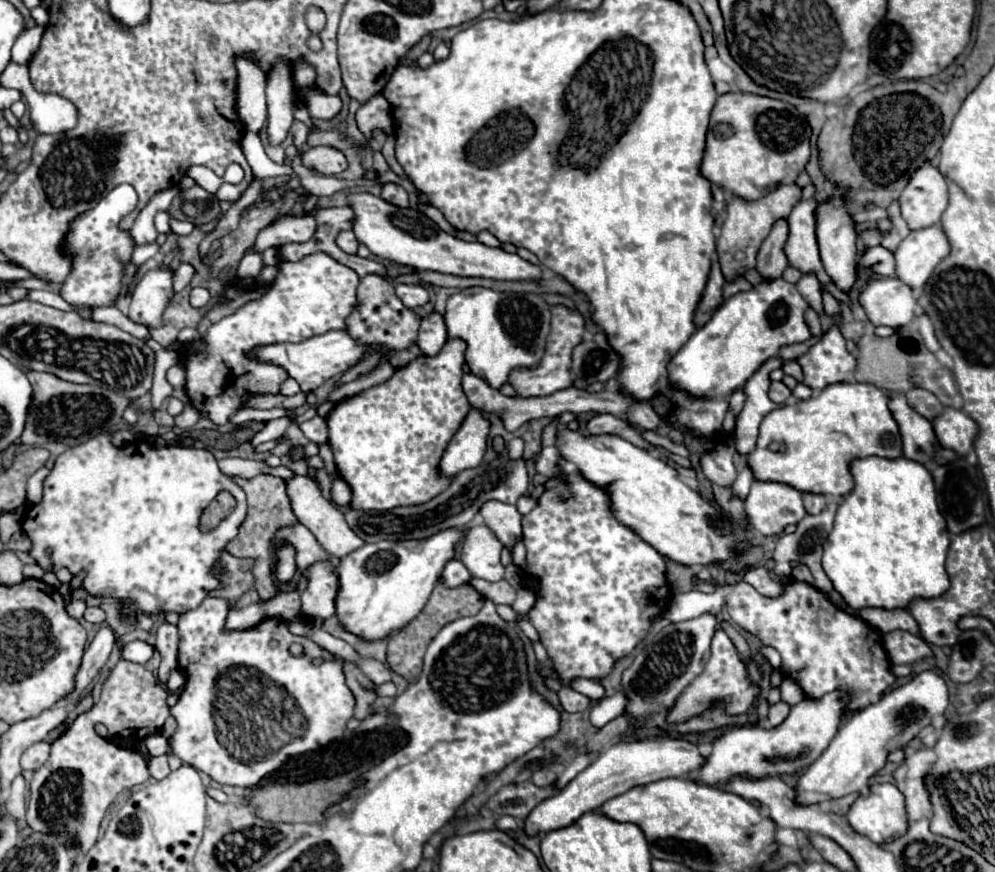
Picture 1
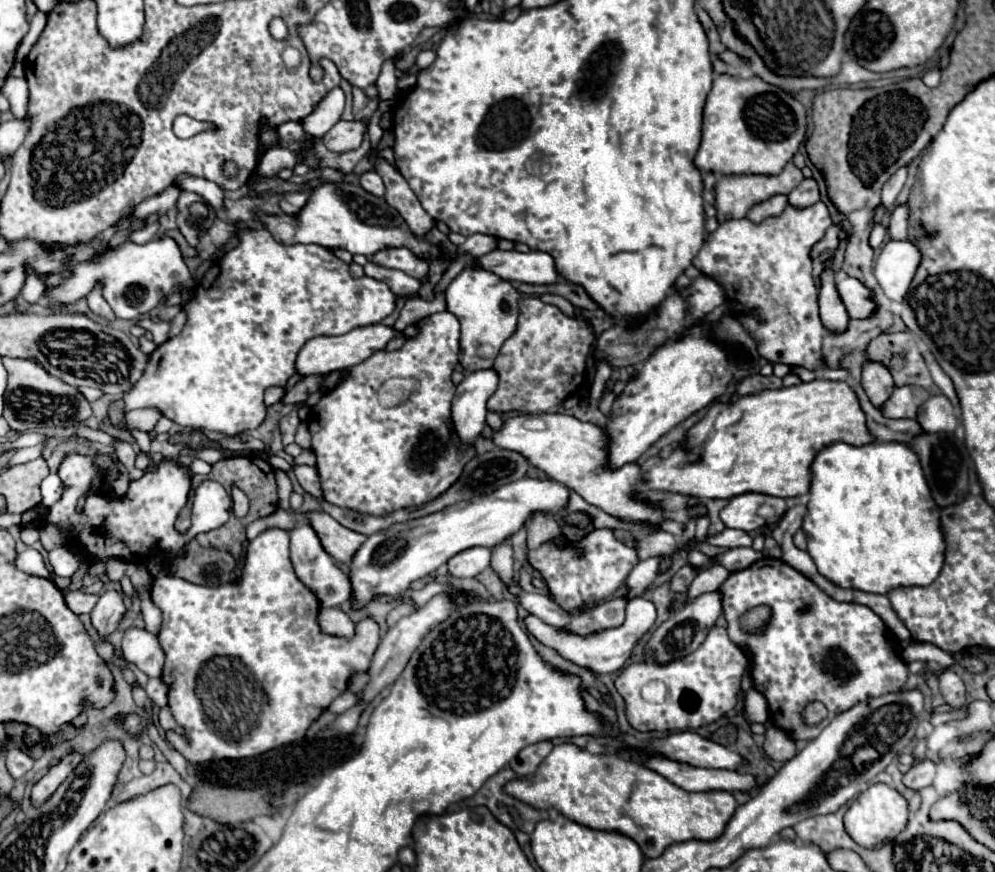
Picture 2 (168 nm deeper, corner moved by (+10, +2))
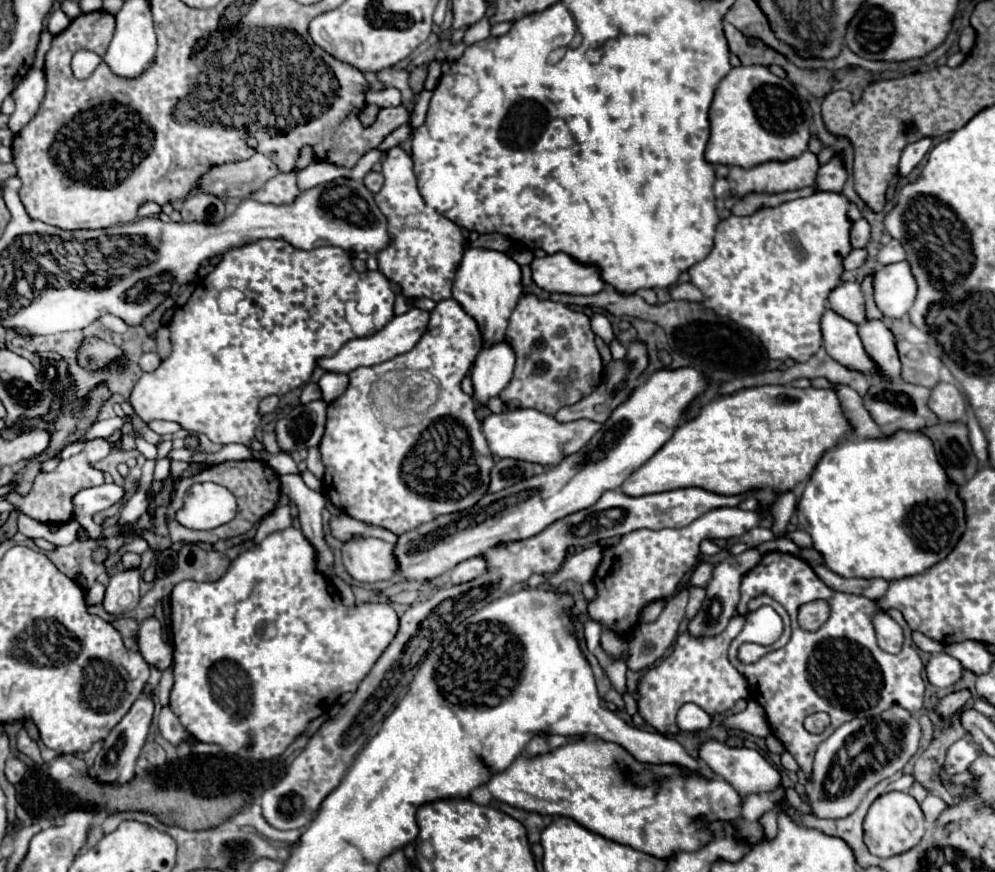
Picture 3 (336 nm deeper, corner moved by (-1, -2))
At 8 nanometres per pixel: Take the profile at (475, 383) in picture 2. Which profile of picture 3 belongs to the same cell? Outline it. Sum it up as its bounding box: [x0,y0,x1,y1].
[471,341,515,405]

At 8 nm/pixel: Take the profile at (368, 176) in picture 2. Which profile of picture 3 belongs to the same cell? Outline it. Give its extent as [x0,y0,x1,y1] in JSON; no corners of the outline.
[365,171,383,193]

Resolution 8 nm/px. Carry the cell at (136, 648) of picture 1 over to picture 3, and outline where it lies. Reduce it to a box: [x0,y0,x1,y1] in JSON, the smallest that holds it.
[139,617,173,669]

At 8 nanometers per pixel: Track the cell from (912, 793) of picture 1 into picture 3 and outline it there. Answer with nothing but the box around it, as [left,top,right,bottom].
[945,737,979,775]

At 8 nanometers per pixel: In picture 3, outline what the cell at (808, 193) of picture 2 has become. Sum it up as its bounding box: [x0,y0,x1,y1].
[817,155,847,193]

